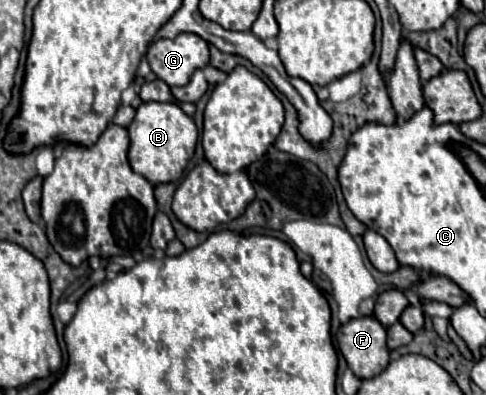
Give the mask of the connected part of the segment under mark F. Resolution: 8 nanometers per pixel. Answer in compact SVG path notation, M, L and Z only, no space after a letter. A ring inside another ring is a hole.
M356 317L336 333L338 349L358 379L370 379L388 365L386 329L376 317Z

